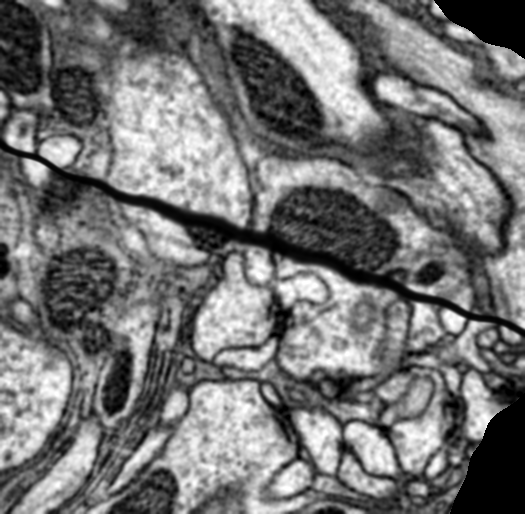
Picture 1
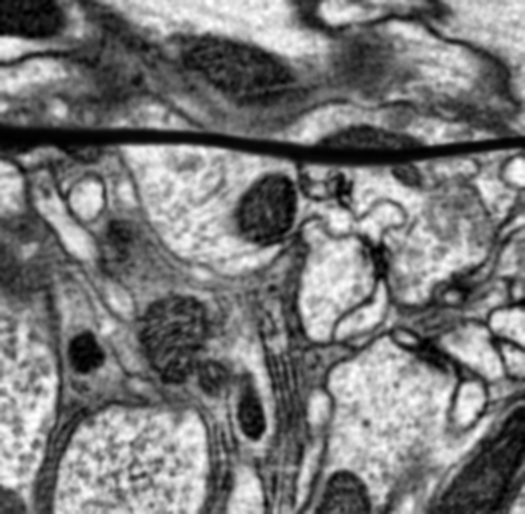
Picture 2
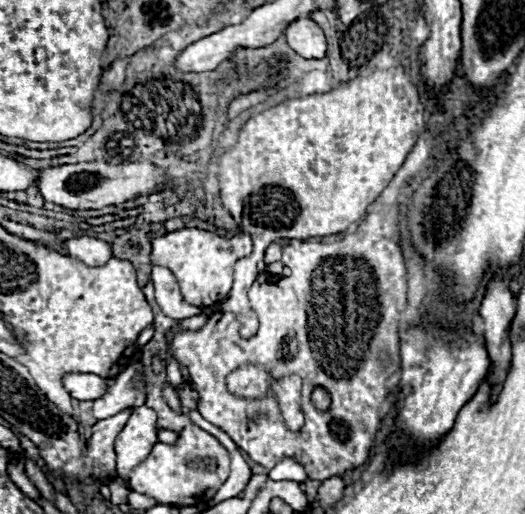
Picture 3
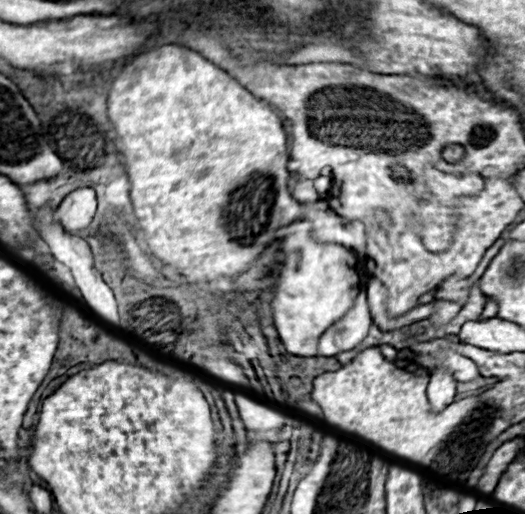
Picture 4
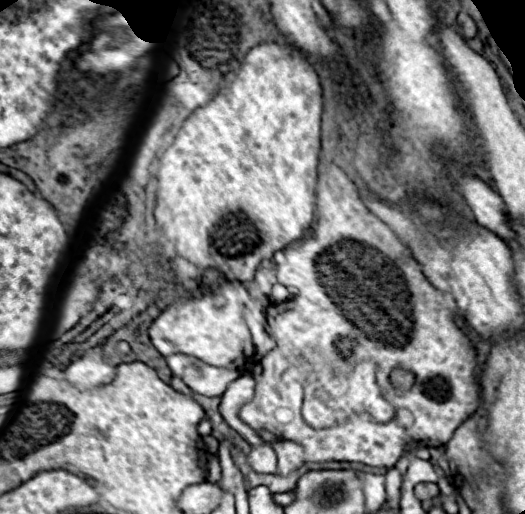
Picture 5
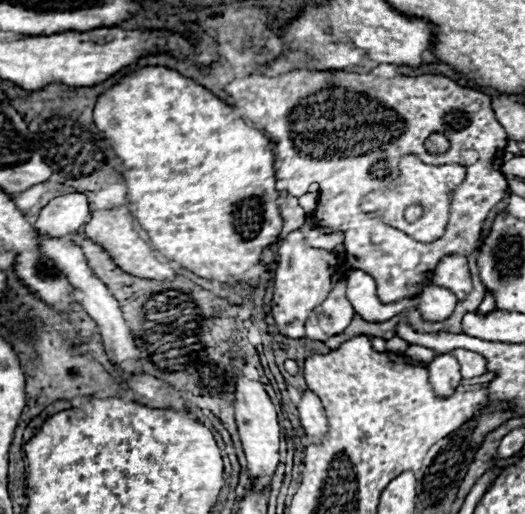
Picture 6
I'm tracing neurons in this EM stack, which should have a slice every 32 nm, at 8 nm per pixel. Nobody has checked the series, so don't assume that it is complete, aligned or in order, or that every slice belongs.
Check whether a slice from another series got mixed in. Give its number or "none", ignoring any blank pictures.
none

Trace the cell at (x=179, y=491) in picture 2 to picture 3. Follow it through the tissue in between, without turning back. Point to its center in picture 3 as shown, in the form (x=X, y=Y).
(x=23, y=41)

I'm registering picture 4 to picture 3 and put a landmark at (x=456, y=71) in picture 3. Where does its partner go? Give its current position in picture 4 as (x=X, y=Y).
(x=109, y=13)

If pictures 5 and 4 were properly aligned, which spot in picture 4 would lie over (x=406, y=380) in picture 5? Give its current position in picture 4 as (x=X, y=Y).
(x=460, y=152)

